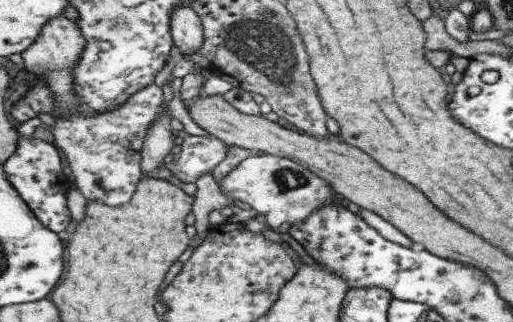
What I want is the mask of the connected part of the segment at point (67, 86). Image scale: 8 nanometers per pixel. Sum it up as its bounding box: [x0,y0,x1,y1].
[21,17,170,206]

